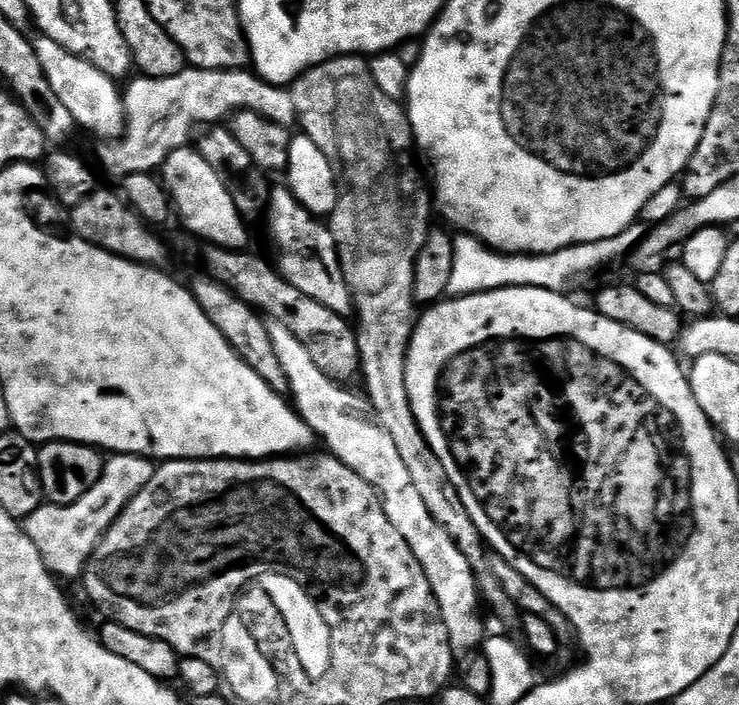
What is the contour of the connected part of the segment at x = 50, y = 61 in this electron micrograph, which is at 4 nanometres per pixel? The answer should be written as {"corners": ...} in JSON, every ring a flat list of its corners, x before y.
{"corners":[[46,35,35,41,38,62,42,62,42,70,46,70,46,78,50,86,54,86,54,94,58,94,58,102,74,114,77,125,90,132,97,132,100,138,117,138,124,134,125,116,124,101,121,89,116,89,117,81,108,77,100,69,96,69,82,57,75,56,63,49,58,42]]}

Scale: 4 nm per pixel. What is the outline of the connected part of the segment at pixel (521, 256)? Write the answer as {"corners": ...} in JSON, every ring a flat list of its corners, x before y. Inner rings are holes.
{"corners":[[637,222,614,238,600,239,598,242,592,243,575,244,574,247,563,248,554,254,530,256,527,253,500,253,475,236,460,232,453,239,455,246,454,267,453,273,450,274,449,285,447,286,447,295,455,298,457,296,468,296,470,293,489,292,490,289,520,287,522,285,563,293,566,290,564,288,572,280,616,261,618,258,626,255,631,249,633,251,643,241,647,233,647,225]]}

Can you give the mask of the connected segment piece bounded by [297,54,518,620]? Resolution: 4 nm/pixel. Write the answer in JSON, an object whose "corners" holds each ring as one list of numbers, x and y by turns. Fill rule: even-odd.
{"corners":[[363,55,336,56,332,60,324,60,320,64,315,64,313,69,316,71,314,90,312,90,312,80,310,80,308,102,298,102,297,106,297,121,306,118,308,122,306,126,298,126,298,128,301,133,308,128,312,130,316,128,316,134,308,138,322,150,322,154,326,154,326,158,335,168,338,177,338,199,336,209,332,211,330,217,330,227,333,238,336,239,340,269,348,283,354,305,354,315,356,314,357,350,360,352,362,379,364,378,364,384,368,387,366,399,372,405,375,419,380,421,386,434,390,434,390,438,394,441,399,457,403,459,403,464,411,475,411,481,414,482,419,497,426,505,426,510,434,514,434,522,438,522,438,526,442,526,442,530,446,530,446,534,454,538,458,550,466,554,473,572,478,577,478,587,483,603,492,607,494,615,508,620,512,615,517,615,517,606,499,584,498,578,489,571,484,538,480,535,478,526,474,526,474,518,470,518,470,510,466,510,466,502,462,502,462,494,458,494,454,482,450,482,450,474,446,474,446,466,438,462,438,454,434,454,434,450,426,442,412,413,404,381,404,367,408,361,408,343,412,340,414,327,412,295,414,294,416,259,433,227,432,212,434,216,433,193,429,185,428,188,424,185,419,170,412,165,414,141,408,115,400,100,382,94,378,82,374,82,371,63]]}

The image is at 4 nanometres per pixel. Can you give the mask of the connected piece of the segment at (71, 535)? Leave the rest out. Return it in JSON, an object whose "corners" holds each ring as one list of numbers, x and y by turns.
{"corners":[[129,452,109,455,104,461,104,469,98,482,94,482,94,486,90,486,90,490,86,490,86,494,78,498,78,502,66,505,45,502,38,510,34,510,34,514,30,514,27,520,23,521,24,533,30,538,30,542,34,542,34,546,38,546,38,554,42,554,42,562,48,567,48,571,61,581,79,581,84,575,84,567,92,557,92,551,98,546,106,530,110,530,110,526,138,494,138,490,142,490,142,486,146,486,146,482,154,478,156,469,157,465,146,456,135,456]]}

